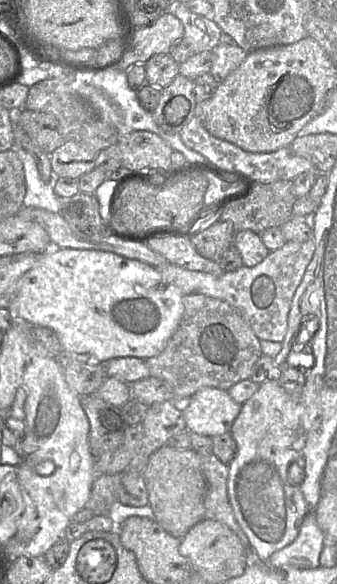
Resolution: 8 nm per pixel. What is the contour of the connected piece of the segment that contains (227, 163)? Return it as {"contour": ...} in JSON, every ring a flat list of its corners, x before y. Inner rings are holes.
{"contour":[[197,116,190,120,179,135,186,147,203,155,211,164,226,170,240,171,257,183,271,183,282,180,293,181,299,174,308,171,321,174,312,162,293,154,289,146,274,152,254,153,245,151,225,140,218,139,206,130]]}

